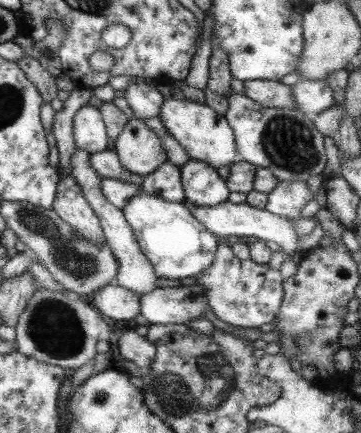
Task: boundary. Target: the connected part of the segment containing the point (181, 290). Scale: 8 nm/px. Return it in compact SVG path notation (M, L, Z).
M198 284L156 287L139 297L139 316L150 325L184 324L188 319L203 318L202 311L210 311L204 295L206 295L204 288L200 288Z

